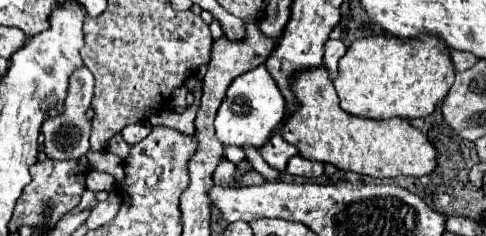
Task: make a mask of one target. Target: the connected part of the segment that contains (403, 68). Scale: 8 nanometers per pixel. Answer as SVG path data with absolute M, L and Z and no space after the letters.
M389 34L381 36L367 36L355 40L347 54L339 60L339 74L333 80L335 90L341 100L341 108L349 114L363 116L363 118L423 118L433 112L435 104L441 102L455 78L455 68L451 66L451 56L447 46L443 46L441 38L431 38L429 34L423 34L423 38L395 38Z

